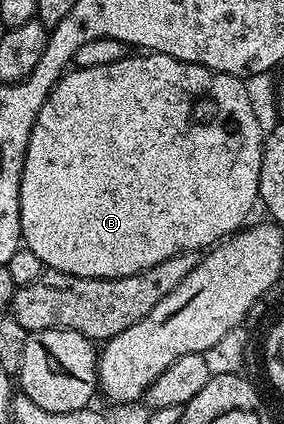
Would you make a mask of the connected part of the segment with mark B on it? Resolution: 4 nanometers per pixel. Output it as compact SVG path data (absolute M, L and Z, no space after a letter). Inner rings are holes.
M141 51L136 55L138 57L127 55L115 63L103 63L103 67L70 68L55 83L55 87L49 93L48 99L46 99L43 107L37 112L35 127L31 131L31 139L27 143L25 162L23 163L23 171L21 172L21 235L23 245L39 257L45 269L54 269L60 273L75 275L76 277L106 277L107 279L142 273L143 271L147 271L147 267L155 267L155 263L163 263L163 259L171 259L171 255L205 251L216 245L218 241L224 241L225 238L233 236L238 229L246 224L247 218L245 216L252 211L253 204L255 206L258 204L261 191L261 156L265 150L265 137L263 136L263 129L261 133L261 121L257 118L257 109L253 106L253 101L249 98L248 91L245 90L246 82L242 78L232 77L231 75L220 73L214 69L208 69L202 65L180 61L171 55L148 51Z

